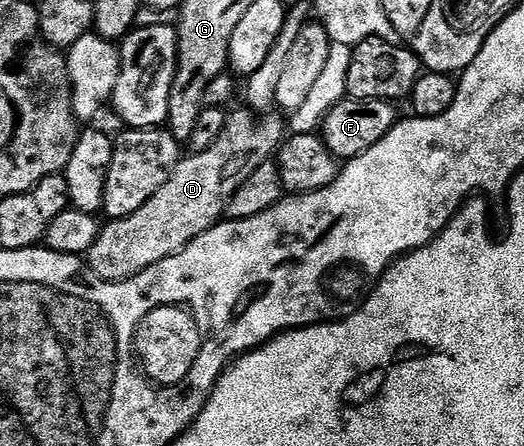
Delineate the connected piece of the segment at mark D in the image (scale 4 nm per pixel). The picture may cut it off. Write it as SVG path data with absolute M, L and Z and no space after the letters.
M250 108L231 109L220 134L205 151L191 153L148 201L128 217L108 220L100 228L95 242L85 254L85 265L104 281L125 281L134 278L141 269L181 252L194 237L212 229L224 216L225 203L237 191L247 174L272 156L273 145L263 141L263 129Z

